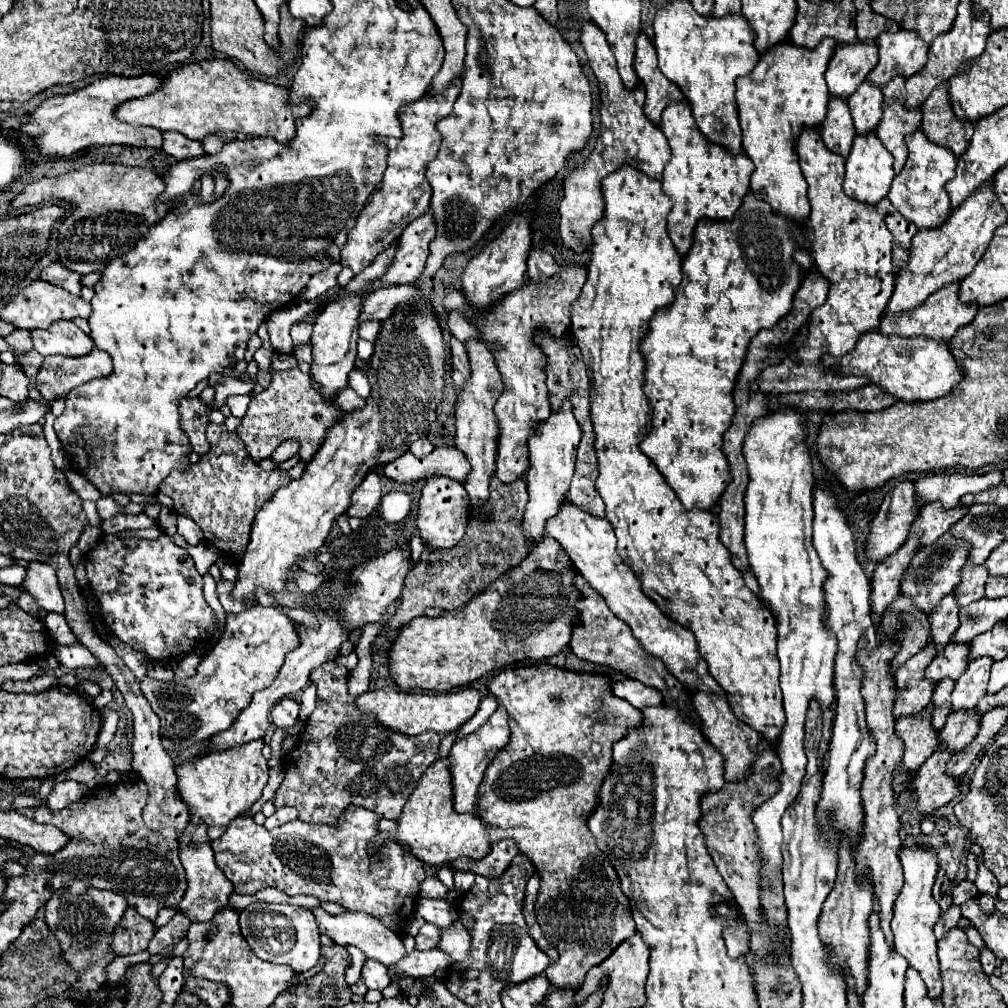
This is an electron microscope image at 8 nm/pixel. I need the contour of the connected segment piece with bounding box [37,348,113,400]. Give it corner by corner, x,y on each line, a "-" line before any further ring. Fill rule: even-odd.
93,348
89,354
79,358
49,356
43,360
43,366
37,374
37,390
45,400
51,400
59,392
67,394
75,386
109,376
111,368
111,356
99,348

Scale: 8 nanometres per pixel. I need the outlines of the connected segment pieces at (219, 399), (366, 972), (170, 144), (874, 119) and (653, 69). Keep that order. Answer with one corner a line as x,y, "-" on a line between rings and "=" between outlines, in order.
217,372
217,374
211,374
209,376
209,384
215,388
215,403
217,410
219,406
225,405
227,396
233,396
233,394
247,394
251,392
247,388
247,382
241,382
239,378
235,378
233,374
223,374
223,372
=
365,960
363,970
361,970
361,980
369,990
381,990
391,982
387,980
387,966
375,960
=
163,132
163,146
161,150
177,160
185,160
185,158
195,158
195,156
203,156
201,144
197,140
191,140
187,136
183,136
181,132
=
863,82
863,88
859,88
859,92
851,96
851,100
847,100
857,134
865,136
875,132
881,120
881,102
883,102
881,90
871,88
871,84
865,84
865,82
=
639,34
639,38
637,38
635,70
639,74
641,84
645,86
645,94
647,94
645,116
655,126
659,126
661,124
661,112
665,110
665,106
673,100
683,100
683,92
679,92
675,88
675,84
671,84
671,80
667,80
659,72
655,48
645,34

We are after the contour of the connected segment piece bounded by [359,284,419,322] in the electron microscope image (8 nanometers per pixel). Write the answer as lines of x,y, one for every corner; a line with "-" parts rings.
395,286
395,288
381,288
369,294
361,302
361,316
359,320
385,320
395,310
395,304
411,304
411,300
419,298
419,290
415,286

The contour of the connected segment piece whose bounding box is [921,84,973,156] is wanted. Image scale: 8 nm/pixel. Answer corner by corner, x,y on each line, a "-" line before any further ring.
941,84
939,88
935,88
935,92
931,92
931,96
921,106
923,112
921,132
933,144
945,146
955,156
961,156
967,150
969,140
973,136
973,124
955,118
955,114
949,108
951,104
947,88
949,84

